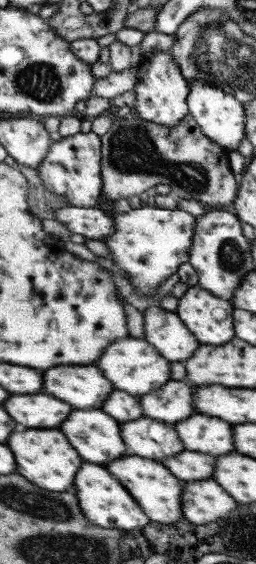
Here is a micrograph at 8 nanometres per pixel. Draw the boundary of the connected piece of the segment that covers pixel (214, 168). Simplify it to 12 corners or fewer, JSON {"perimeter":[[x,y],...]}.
{"perimeter":[[188,113],[114,118],[107,200],[160,183],[214,208],[237,200],[231,152]]}

